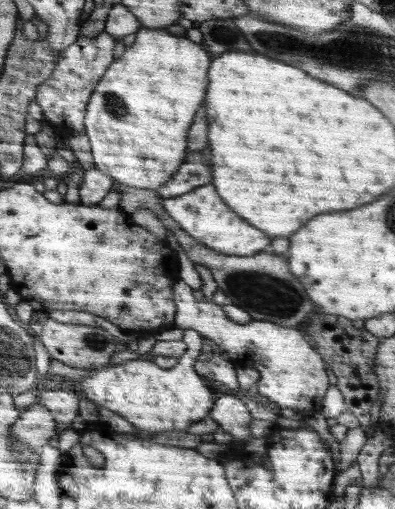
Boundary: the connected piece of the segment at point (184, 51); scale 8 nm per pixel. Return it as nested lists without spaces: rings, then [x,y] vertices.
[[[144,26],[136,41],[109,68],[93,94],[86,117],[87,135],[92,142],[96,166],[123,185],[146,190],[161,189],[183,163],[187,131],[207,87],[209,53],[186,36],[169,35],[167,29]]]

